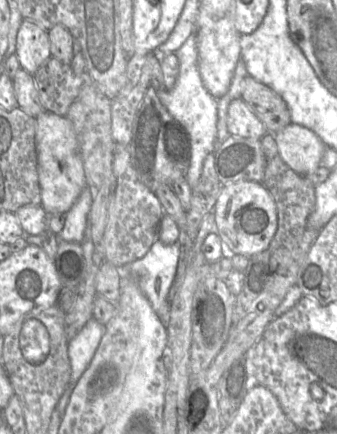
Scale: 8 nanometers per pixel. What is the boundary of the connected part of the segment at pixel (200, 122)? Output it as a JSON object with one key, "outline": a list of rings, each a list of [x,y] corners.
{"outline":[[[195,33],[190,35],[174,53],[179,60],[179,74],[173,89],[156,91],[160,102],[170,115],[187,131],[190,138],[190,164],[186,180],[191,188],[197,186],[202,177],[203,161],[209,153],[215,152],[217,133],[217,99],[204,87],[198,68],[198,49]]]}

